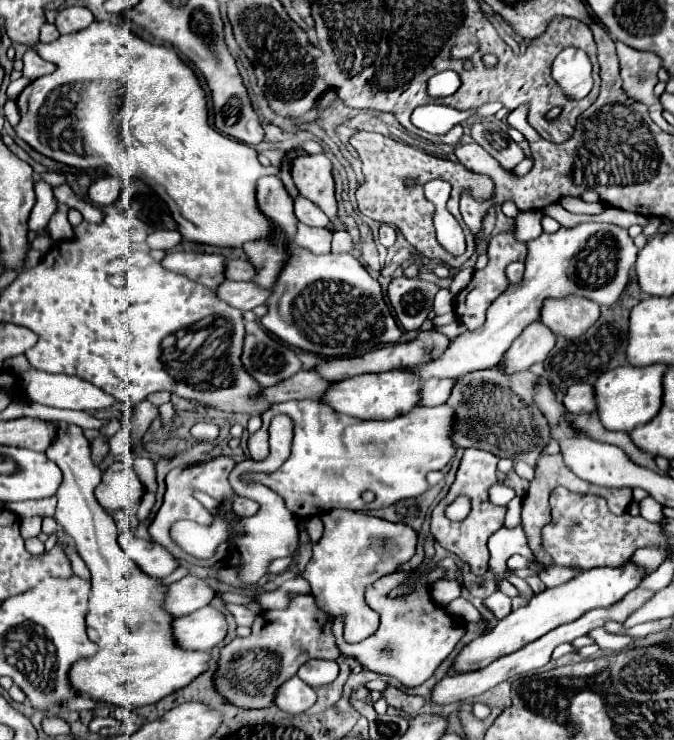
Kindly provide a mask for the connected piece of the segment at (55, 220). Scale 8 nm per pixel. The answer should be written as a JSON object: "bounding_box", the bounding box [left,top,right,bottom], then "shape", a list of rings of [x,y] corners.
{"bounding_box":[48,205,72,241],"shape":[[[60,205],[60,211],[48,223],[48,233],[50,233],[50,237],[54,241],[62,241],[62,239],[72,237],[72,227],[70,227],[70,223],[66,219],[66,213],[68,213],[68,207]]]}

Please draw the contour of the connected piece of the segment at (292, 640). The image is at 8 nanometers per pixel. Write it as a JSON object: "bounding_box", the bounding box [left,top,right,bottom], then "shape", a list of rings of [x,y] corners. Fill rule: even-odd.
{"bounding_box":[214,595,340,709],"shape":[[[292,595],[286,609],[274,611],[274,619],[256,619],[248,637],[234,639],[220,649],[214,689],[240,709],[266,709],[274,705],[280,685],[294,677],[298,667],[312,657],[340,657],[332,635],[332,619],[316,607],[312,595]]]}

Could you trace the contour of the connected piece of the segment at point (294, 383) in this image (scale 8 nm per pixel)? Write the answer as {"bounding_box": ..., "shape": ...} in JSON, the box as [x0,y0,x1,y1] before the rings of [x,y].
{"bounding_box":[258,371,330,403],"shape":[[[300,371],[288,377],[288,381],[280,381],[272,387],[260,389],[258,395],[268,403],[282,403],[290,399],[320,399],[328,385],[330,383],[320,379],[318,373]]]}

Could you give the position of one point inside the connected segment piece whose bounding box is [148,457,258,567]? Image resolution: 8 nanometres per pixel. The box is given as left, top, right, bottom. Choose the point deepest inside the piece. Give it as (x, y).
(211, 477)

